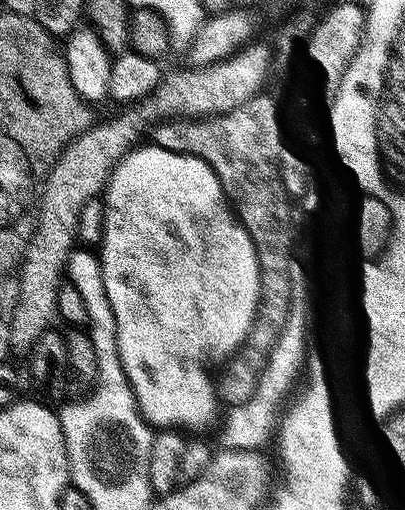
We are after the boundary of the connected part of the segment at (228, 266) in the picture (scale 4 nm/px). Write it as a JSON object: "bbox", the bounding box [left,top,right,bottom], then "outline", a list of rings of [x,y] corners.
{"bbox":[100,147,262,435],"outline":[[[138,147],[133,152],[127,154],[125,158],[114,169],[109,185],[106,186],[104,192],[104,204],[105,204],[105,221],[103,223],[103,237],[100,244],[100,260],[102,263],[102,274],[104,275],[104,287],[108,287],[108,299],[112,303],[112,311],[116,315],[116,327],[118,328],[118,354],[122,360],[122,366],[124,371],[128,375],[130,380],[130,386],[132,391],[136,395],[138,400],[138,410],[141,411],[143,417],[150,422],[151,426],[158,431],[187,431],[191,429],[192,434],[202,435],[205,429],[210,429],[218,421],[218,405],[220,406],[220,389],[216,384],[216,377],[210,372],[214,368],[217,370],[219,367],[225,366],[226,362],[242,348],[242,344],[248,339],[248,335],[254,330],[254,320],[258,318],[258,306],[262,304],[262,268],[258,262],[258,252],[256,247],[252,243],[252,239],[248,235],[248,231],[242,225],[242,222],[238,220],[231,204],[226,200],[226,192],[222,189],[220,179],[216,179],[216,171],[212,171],[212,167],[208,163],[204,163],[200,159],[195,157],[189,157],[183,153],[173,153],[167,149],[159,149],[157,147],[149,147],[150,149],[144,149],[145,147]]]}

